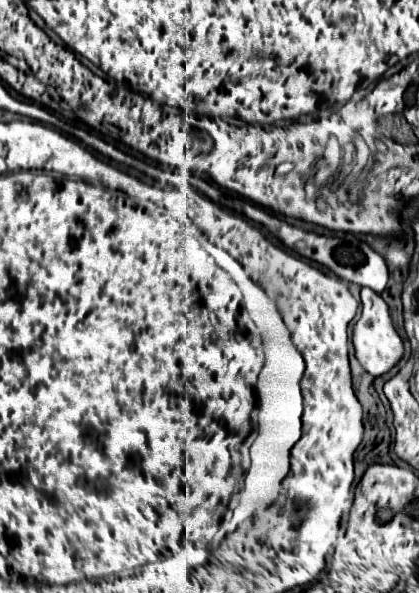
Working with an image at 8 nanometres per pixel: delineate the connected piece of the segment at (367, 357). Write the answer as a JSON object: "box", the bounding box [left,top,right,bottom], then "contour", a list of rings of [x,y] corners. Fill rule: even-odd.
{"box":[353,288,403,376],"contour":[[[361,288],[361,302],[363,302],[363,312],[361,312],[361,318],[357,320],[355,330],[353,330],[355,358],[359,360],[359,364],[363,366],[363,370],[367,374],[381,376],[381,374],[389,372],[403,356],[403,342],[393,328],[387,304],[383,302],[383,298],[377,292],[373,292],[369,288]]]}

